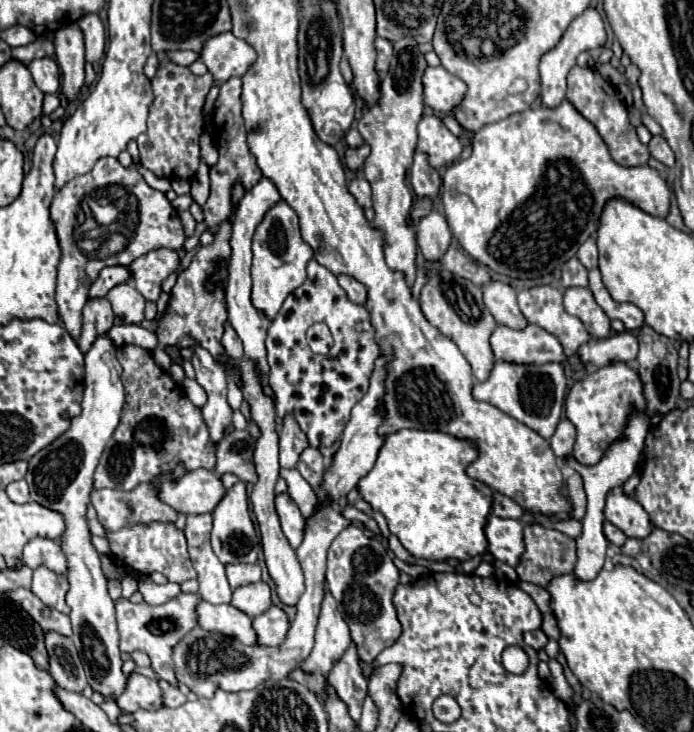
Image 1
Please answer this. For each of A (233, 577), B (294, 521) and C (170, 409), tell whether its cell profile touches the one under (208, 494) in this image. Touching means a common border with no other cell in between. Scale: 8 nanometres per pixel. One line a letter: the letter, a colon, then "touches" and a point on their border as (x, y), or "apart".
A: apart
B: apart
C: touches (201, 467)

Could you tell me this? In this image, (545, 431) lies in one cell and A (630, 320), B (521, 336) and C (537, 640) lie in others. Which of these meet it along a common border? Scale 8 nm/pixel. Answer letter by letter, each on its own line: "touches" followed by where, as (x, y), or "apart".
A: apart
B: touches (528, 364)
C: apart

